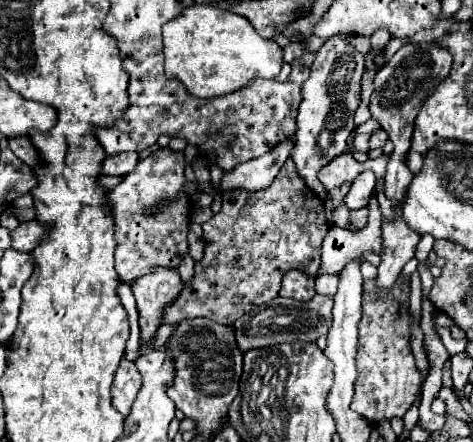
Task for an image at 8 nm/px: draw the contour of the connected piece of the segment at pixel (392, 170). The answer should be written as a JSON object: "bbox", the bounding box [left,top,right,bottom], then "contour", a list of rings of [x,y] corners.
{"bbox":[369,43,451,207],"contour":[[[413,43],[401,47],[389,61],[383,65],[375,75],[375,91],[371,95],[369,111],[371,115],[381,123],[381,127],[389,133],[389,139],[393,141],[393,153],[387,163],[385,173],[385,195],[391,199],[393,207],[395,203],[403,201],[403,195],[407,191],[407,185],[411,183],[411,169],[407,169],[407,149],[411,147],[411,133],[413,133],[413,121],[419,111],[419,105],[435,91],[435,87],[447,77],[451,69],[451,53],[429,43]]]}

